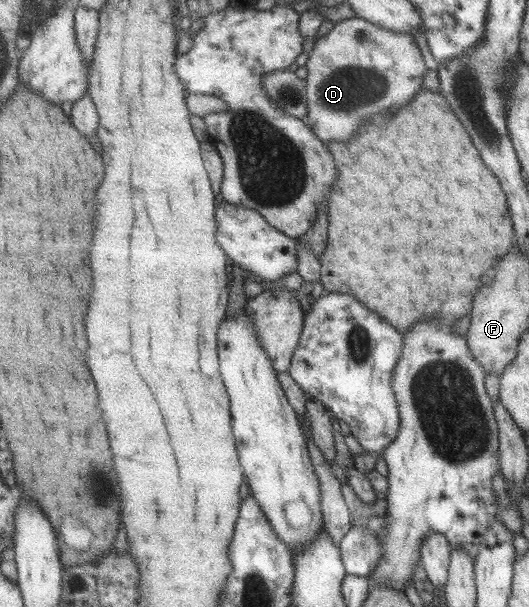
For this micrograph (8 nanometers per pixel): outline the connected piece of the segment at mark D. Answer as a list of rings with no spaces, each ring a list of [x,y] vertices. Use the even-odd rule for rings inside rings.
[[[356,16],[335,23],[325,36],[318,38],[306,63],[309,74],[305,80],[306,119],[313,133],[326,144],[332,141],[349,141],[362,129],[364,121],[373,120],[376,113],[395,113],[423,88],[427,67],[423,55],[409,33],[393,33],[366,19]]]

